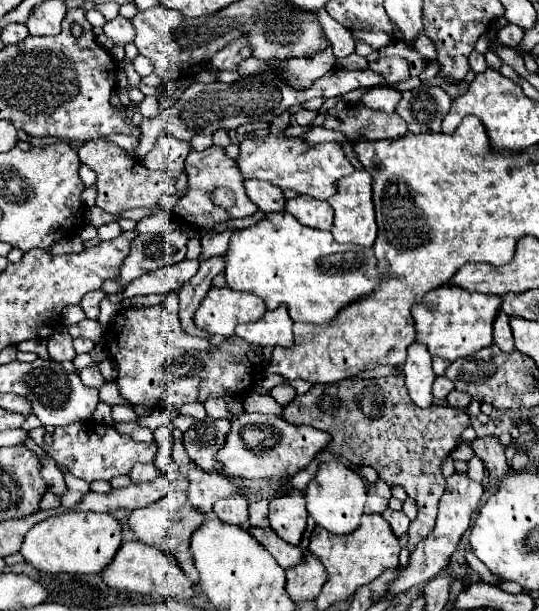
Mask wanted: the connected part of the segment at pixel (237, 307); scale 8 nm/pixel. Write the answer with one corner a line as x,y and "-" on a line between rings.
211,288
195,310
193,322
209,334
233,336
237,324
261,320
265,312
267,306
259,296
231,288

